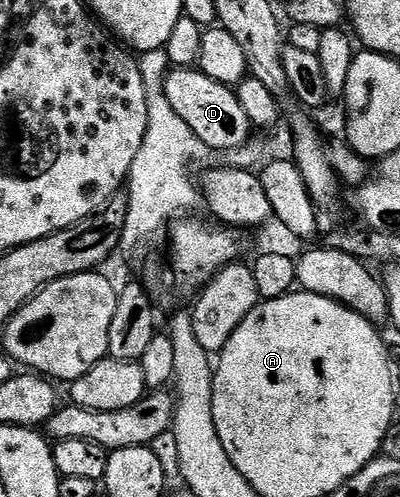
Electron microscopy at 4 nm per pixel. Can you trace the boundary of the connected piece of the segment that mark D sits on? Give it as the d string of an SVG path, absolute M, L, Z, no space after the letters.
M170 68L165 75L165 94L167 95L167 103L171 103L175 115L179 115L179 119L183 119L183 123L187 123L187 127L191 127L191 131L199 138L206 150L229 149L228 151L236 151L238 147L250 140L251 126L247 114L243 111L243 106L239 103L236 92L230 86L211 79L201 72L200 68Z

